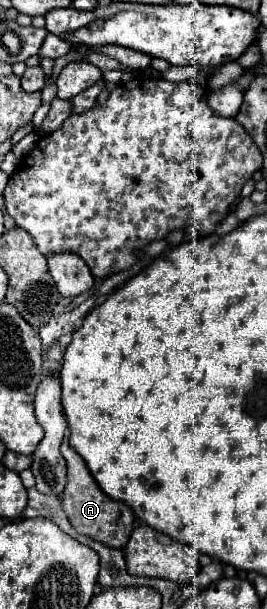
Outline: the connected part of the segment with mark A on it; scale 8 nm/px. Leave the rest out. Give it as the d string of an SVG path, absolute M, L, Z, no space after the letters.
M67 437L61 443L61 453L65 455L65 461L67 461L67 485L65 485L65 491L61 495L61 507L63 507L65 515L69 517L71 525L75 527L75 531L79 531L79 533L83 533L99 543L121 549L127 543L131 529L133 529L133 523L135 523L133 511L127 505L109 499L101 491L101 487L95 483L95 479L87 471L87 465L83 463L83 459L69 445Z

